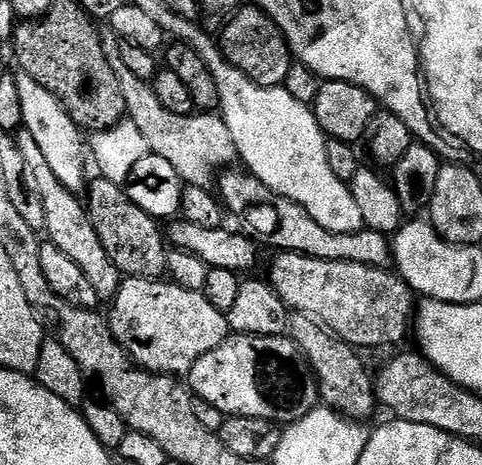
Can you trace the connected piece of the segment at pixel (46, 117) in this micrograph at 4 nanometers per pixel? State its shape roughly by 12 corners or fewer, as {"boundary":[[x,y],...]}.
{"boundary":[[19,72],[24,128],[68,189],[87,184],[84,137],[36,79]]}

